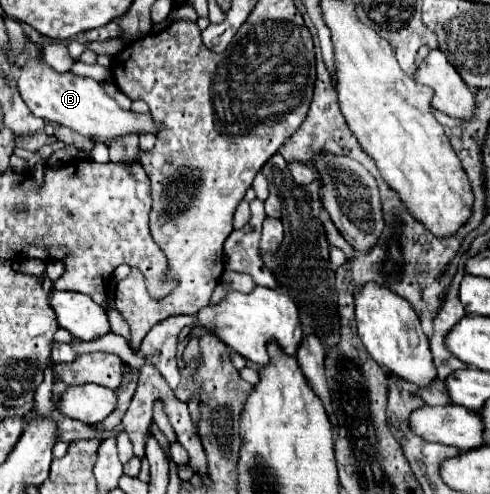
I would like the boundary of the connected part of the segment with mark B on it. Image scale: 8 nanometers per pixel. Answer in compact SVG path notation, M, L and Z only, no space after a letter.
M37 57L27 61L27 65L21 67L17 89L27 103L27 107L33 111L33 115L71 127L73 131L81 133L87 139L99 139L103 143L111 141L113 137L127 135L127 133L141 133L141 131L153 131L157 133L157 123L149 115L137 115L133 111L123 111L97 81L91 81L91 77L75 77L75 73L59 73L53 67L45 63L45 59Z

